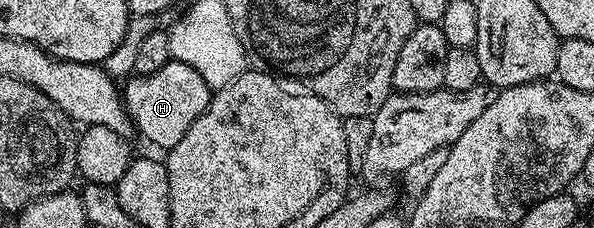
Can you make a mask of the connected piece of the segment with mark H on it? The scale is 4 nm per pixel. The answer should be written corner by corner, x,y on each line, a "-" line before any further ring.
169,61
165,68
157,68
152,74
140,74
132,77
127,91
122,91
121,97
127,107
127,114
135,125
138,137
148,138
155,146
170,148
189,132
193,120
205,112
211,103
213,93
210,86
201,78
201,72
189,68
184,62

